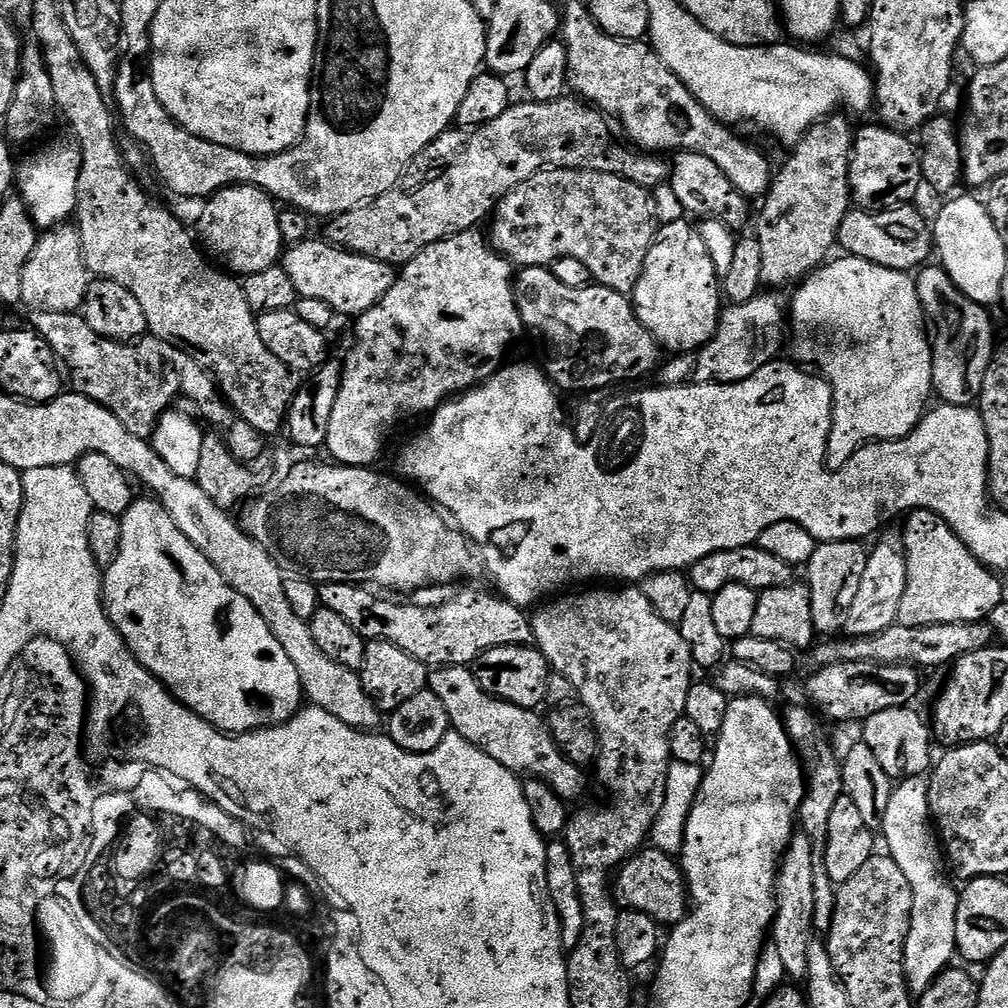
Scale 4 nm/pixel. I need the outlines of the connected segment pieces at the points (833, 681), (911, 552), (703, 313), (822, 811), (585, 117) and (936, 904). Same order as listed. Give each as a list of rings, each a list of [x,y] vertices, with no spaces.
[[[850,662],[829,664],[816,671],[820,672],[814,673],[808,680],[810,704],[821,717],[829,716],[832,720],[863,722],[890,707],[911,705],[912,699],[920,692],[921,673],[911,664]]]
[[[917,510],[904,522],[906,590],[902,594],[898,622],[917,628],[950,622],[987,621],[994,606],[1006,599],[1006,592],[1000,585],[1001,577],[986,567],[938,514]]]
[[[687,219],[684,220],[676,220],[673,224],[665,223],[661,227],[656,243],[646,254],[646,262],[636,289],[630,294],[642,326],[646,326],[646,330],[661,349],[669,348],[669,353],[672,354],[693,352],[710,342],[716,335],[716,329],[720,327],[722,311],[722,280],[716,274],[714,262],[710,262],[710,250],[706,250],[706,242],[702,242],[699,231],[693,225],[691,228]]]
[[[796,704],[788,713],[782,716],[784,727],[800,762],[806,777],[804,801],[800,804],[799,823],[805,835],[812,840],[813,845],[822,846],[828,840],[830,814],[834,814],[834,806],[845,795],[844,779],[842,778],[842,760],[832,753],[832,744],[828,741],[828,732],[819,724],[817,713],[811,707]]]
[[[572,94],[562,95],[554,101],[527,103],[509,104],[502,115],[486,122],[481,128],[443,132],[408,165],[402,186],[392,188],[370,204],[363,204],[354,210],[346,210],[331,217],[327,221],[328,243],[345,248],[347,252],[369,256],[378,262],[393,266],[409,264],[422,250],[426,250],[426,246],[463,232],[473,231],[483,220],[485,223],[495,212],[503,196],[510,194],[514,186],[526,182],[545,168],[569,168],[614,174],[634,182],[634,186],[649,190],[657,190],[656,188],[662,187],[663,184],[665,187],[669,183],[669,161],[659,155],[637,150],[627,143],[619,144],[611,126],[608,125],[611,123],[599,108],[593,108],[591,104]]]
[[[912,776],[893,787],[890,803],[886,808],[881,835],[886,840],[885,848],[892,860],[896,861],[902,874],[910,884],[912,894],[911,926],[904,947],[904,972],[909,989],[916,994],[922,994],[941,973],[951,965],[956,956],[959,943],[959,891],[955,889],[947,863],[947,857],[939,835],[935,830],[934,821],[929,810],[928,780]]]

